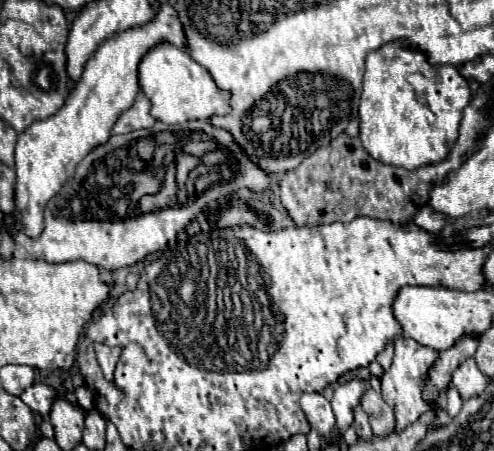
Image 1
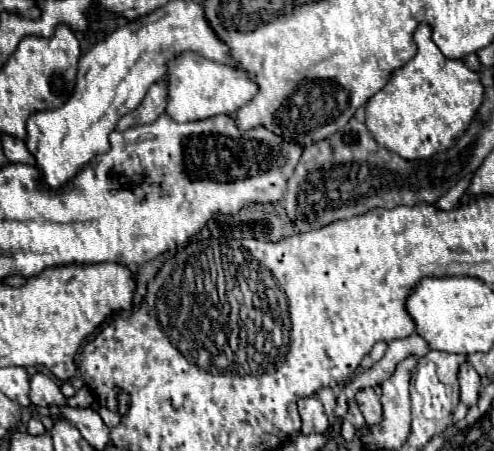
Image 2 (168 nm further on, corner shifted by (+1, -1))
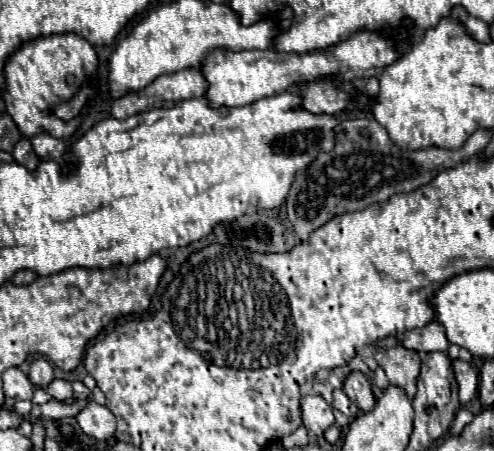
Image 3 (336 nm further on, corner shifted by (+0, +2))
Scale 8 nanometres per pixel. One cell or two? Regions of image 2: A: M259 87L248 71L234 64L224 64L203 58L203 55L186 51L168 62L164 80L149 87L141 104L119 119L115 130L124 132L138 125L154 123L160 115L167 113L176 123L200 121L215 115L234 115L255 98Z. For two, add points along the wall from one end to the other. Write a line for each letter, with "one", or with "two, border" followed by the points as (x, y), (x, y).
A: two, border (164, 80), (167, 83), (166, 111)

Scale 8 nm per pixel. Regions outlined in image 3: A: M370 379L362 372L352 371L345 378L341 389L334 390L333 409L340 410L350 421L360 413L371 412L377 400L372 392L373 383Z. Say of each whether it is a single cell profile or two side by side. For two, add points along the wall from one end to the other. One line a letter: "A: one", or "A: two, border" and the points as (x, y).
A: two, border (340, 389), (355, 403), (361, 412)

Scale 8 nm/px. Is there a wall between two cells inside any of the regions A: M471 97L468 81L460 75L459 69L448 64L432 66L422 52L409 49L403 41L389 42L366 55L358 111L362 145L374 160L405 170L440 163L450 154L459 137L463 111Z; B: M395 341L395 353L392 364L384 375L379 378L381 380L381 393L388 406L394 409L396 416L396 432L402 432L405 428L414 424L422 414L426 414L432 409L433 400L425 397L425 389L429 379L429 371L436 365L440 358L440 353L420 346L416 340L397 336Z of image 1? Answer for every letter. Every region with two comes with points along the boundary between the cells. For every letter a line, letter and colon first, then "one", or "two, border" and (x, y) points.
A: one
B: one

